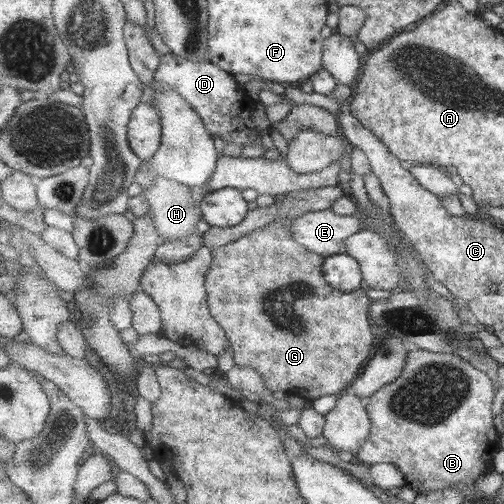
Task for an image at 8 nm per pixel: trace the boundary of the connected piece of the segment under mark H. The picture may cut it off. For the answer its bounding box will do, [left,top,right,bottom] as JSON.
[143,173,204,241]

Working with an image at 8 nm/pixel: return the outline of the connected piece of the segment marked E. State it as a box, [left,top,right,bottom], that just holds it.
[289,210,365,257]

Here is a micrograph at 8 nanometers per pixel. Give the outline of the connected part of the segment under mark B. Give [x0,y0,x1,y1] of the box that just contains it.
[356,349,501,499]

